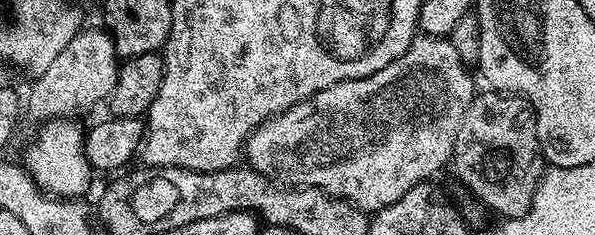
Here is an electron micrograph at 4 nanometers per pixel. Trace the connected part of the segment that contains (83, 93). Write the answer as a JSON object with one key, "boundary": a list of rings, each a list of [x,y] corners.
{"boundary":[[[84,27],[53,58],[49,70],[45,74],[34,77],[31,89],[25,92],[25,116],[38,122],[48,120],[62,120],[75,118],[78,112],[91,108],[110,97],[113,86],[117,82],[119,73],[120,57],[115,55],[115,47],[111,41],[111,35],[102,27]]]}

